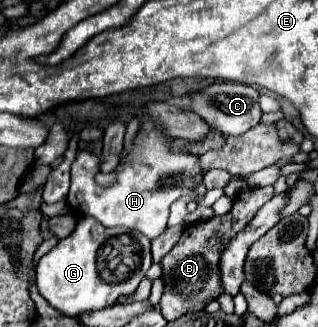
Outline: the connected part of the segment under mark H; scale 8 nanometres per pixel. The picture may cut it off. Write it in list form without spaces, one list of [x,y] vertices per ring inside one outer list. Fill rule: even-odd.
[[[145,124],[135,136],[133,152],[127,154],[125,162],[117,166],[117,184],[101,188],[95,184],[93,176],[99,172],[99,158],[89,152],[77,152],[77,158],[71,166],[71,190],[67,194],[67,204],[73,212],[85,214],[101,222],[105,228],[125,226],[139,230],[149,240],[155,240],[167,230],[169,206],[187,190],[197,186],[197,180],[203,180],[203,172],[197,166],[197,156],[171,152],[167,138],[159,128]]]

